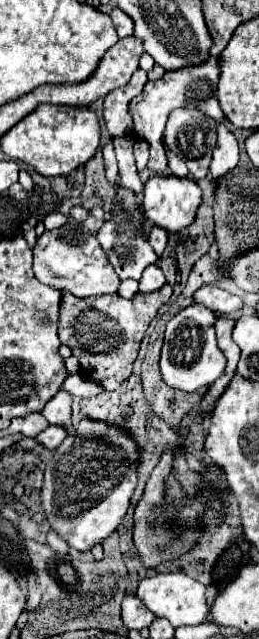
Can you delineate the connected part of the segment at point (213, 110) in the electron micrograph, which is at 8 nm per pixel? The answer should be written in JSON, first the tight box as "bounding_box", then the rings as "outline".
{"bounding_box":[129,57,223,173],"outline":[[[211,57],[211,61],[195,67],[185,67],[177,71],[167,71],[159,81],[147,81],[143,91],[129,103],[129,113],[133,117],[133,137],[149,143],[149,171],[153,173],[167,173],[167,157],[163,147],[163,129],[169,113],[173,109],[201,109],[205,115],[213,117],[215,121],[223,121],[223,111],[217,101],[217,81],[219,81],[219,65],[217,59]]]}

